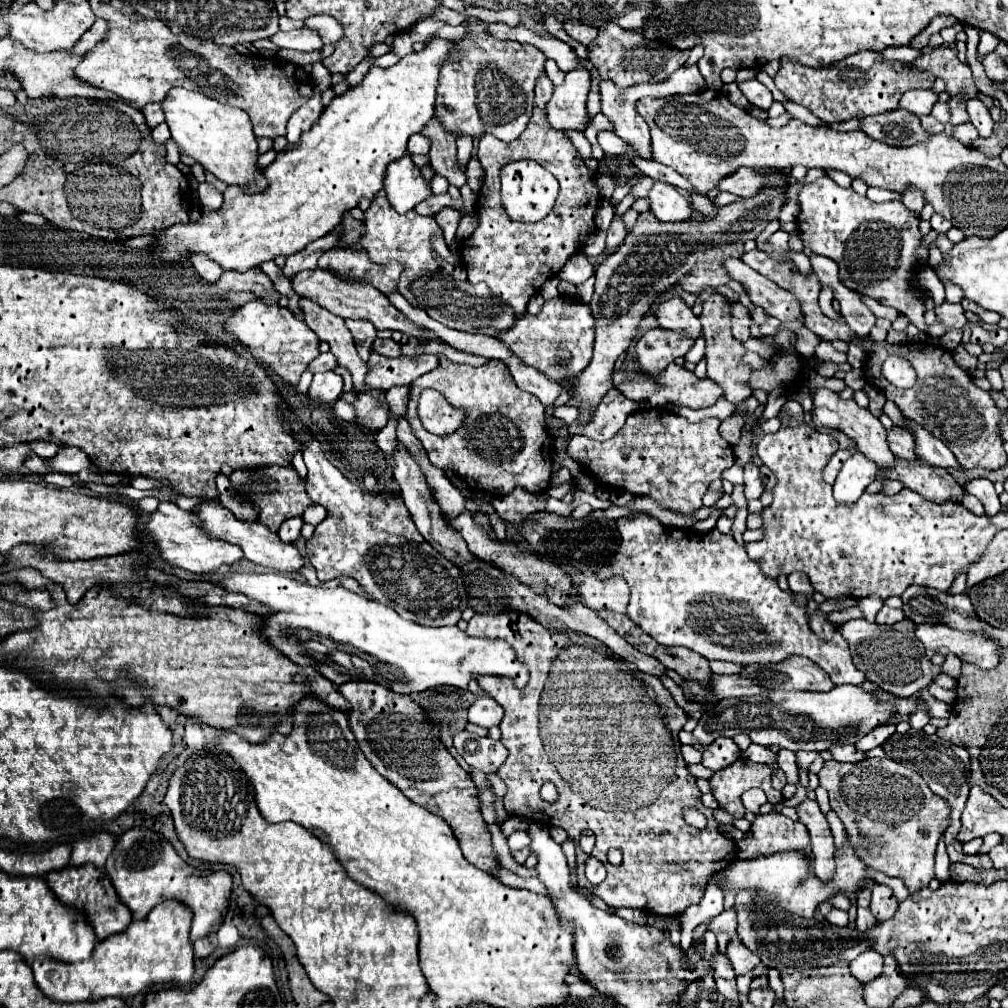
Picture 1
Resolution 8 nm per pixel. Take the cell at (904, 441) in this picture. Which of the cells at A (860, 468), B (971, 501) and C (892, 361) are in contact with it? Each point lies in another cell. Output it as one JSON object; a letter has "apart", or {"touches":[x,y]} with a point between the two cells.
{"A":"apart","B":"apart","C":"apart"}

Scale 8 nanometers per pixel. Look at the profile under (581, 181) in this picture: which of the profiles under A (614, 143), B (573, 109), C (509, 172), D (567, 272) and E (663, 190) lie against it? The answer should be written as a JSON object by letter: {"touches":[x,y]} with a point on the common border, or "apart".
{"A":"apart","B":{"touches":[546,113]},"C":{"touches":[500,190]},"D":{"touches":[567,260]},"E":"apart"}

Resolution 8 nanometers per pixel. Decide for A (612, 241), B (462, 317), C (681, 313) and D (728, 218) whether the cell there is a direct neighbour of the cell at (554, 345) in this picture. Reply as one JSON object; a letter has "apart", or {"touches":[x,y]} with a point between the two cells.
{"A":"apart","B":{"touches":[508,329]},"C":"apart","D":{"touches":[594,340]}}

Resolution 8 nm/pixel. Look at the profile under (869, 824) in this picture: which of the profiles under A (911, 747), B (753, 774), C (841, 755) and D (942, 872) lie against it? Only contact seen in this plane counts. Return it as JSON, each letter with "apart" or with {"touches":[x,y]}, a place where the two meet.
{"A":{"touches":[929,788]},"B":"apart","C":{"touches":[850,762]},"D":{"touches":[934,857]}}

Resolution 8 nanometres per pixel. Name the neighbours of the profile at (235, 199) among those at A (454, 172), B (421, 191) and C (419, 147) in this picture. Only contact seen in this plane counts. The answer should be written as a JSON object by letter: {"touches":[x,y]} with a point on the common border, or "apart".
{"A":{"touches":[426,123]},"B":{"touches":[388,167]},"C":{"touches":[408,139]}}

